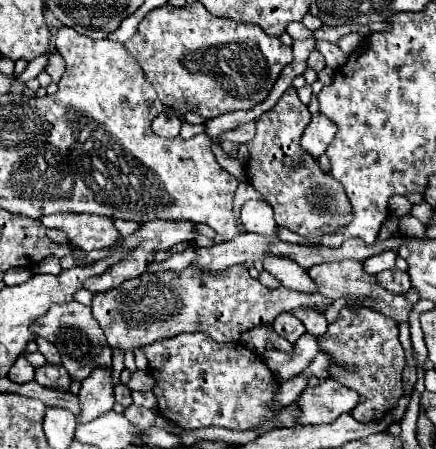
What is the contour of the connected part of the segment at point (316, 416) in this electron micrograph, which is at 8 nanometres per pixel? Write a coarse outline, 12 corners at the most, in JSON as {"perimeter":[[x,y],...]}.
{"perimeter":[[325,378],[307,386],[297,424],[329,424],[357,406],[357,392]]}

